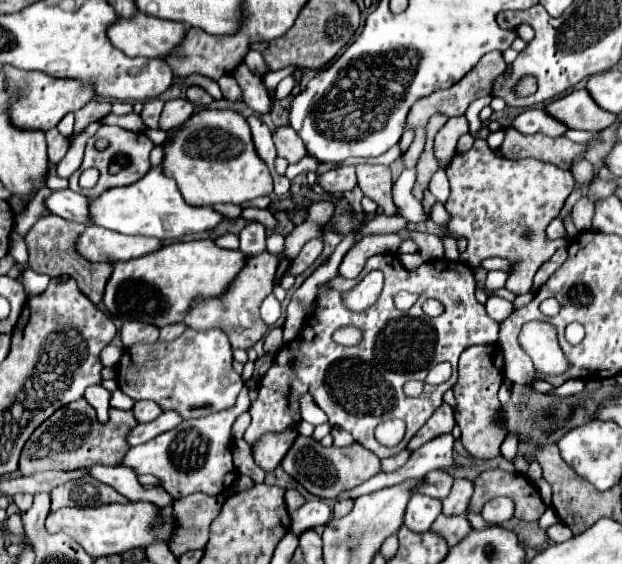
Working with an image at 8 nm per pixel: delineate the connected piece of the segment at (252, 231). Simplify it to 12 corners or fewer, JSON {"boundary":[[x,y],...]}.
{"boundary":[[261,222],[247,224],[239,250],[247,256],[267,252]]}

